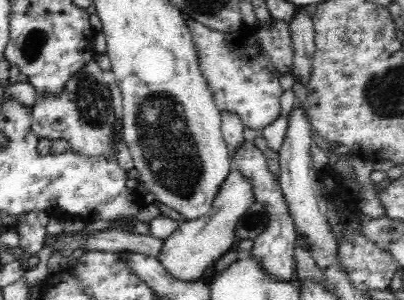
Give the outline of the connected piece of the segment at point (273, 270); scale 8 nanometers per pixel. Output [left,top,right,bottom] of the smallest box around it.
[231,141,297,283]

